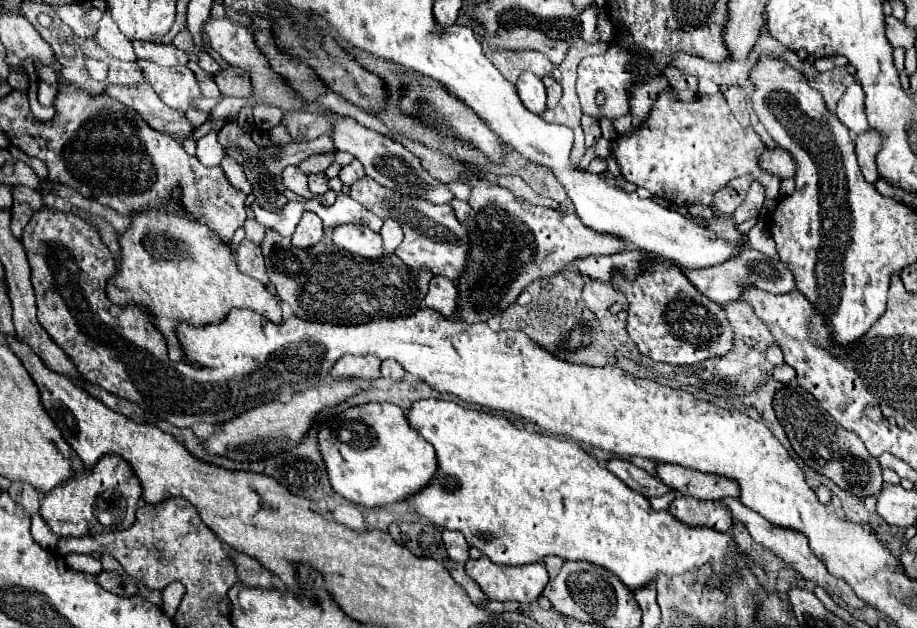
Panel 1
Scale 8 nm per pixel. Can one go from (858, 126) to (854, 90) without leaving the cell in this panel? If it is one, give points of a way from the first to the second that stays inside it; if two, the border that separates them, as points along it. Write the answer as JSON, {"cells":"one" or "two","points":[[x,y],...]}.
{"cells":"one","points":[[850,118]]}

